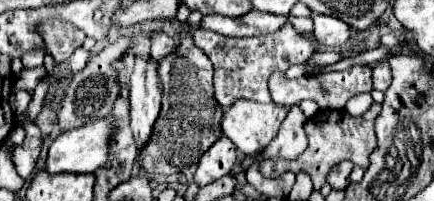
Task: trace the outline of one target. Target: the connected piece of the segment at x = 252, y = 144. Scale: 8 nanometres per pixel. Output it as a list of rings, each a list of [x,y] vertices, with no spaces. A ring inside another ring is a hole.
[[[240,99],[240,103],[234,103],[224,111],[222,133],[244,155],[252,155],[264,149],[278,135],[288,111],[290,107],[286,105]]]

